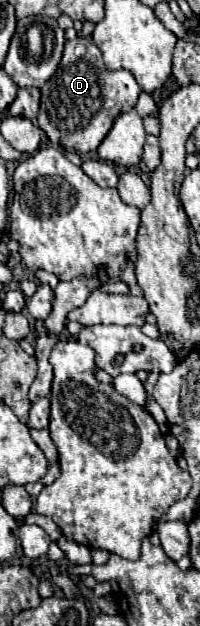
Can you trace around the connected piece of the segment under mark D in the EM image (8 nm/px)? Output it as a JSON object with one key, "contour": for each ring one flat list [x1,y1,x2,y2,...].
{"contour":[[76,37,72,41,66,41,64,47,64,57,60,61,60,73,56,71,56,75,42,87,42,107,46,109,48,121,54,123,60,129,60,145,66,151,76,151,78,155,94,155,100,141,106,137,106,133,110,131,116,115,130,111,140,95,140,87,134,79,134,75,130,75,130,71,110,71,104,61,102,61,102,51,86,37]]}

